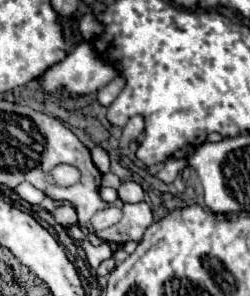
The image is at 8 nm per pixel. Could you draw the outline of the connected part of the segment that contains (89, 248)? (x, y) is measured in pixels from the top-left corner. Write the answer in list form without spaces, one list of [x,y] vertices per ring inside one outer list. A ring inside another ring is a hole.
[[[81,242],[81,246],[83,246],[85,254],[87,254],[87,264],[89,264],[93,270],[95,270],[103,260],[107,260],[107,258],[113,256],[113,252],[111,252],[111,248],[109,248],[107,244],[93,246],[91,242]]]

